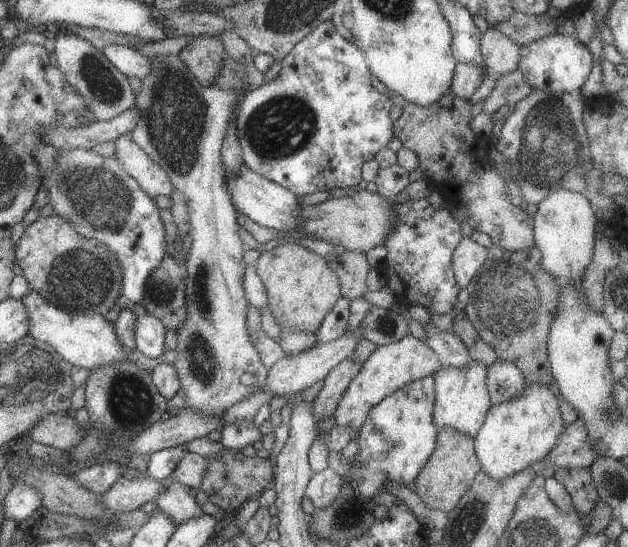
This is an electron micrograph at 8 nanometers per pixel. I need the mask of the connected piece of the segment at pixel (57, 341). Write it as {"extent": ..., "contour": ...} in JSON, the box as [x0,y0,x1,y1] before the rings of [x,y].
{"extent":[18,288,131,371],"contour":[[[28,288],[27,292],[18,299],[22,305],[24,305],[24,308],[26,309],[27,314],[27,334],[33,337],[36,341],[48,344],[49,346],[52,346],[52,349],[65,361],[68,362],[71,366],[75,366],[76,368],[81,368],[87,371],[92,371],[96,366],[103,366],[108,365],[111,363],[123,363],[124,361],[130,362],[128,360],[125,360],[127,353],[131,354],[130,351],[124,351],[122,346],[119,344],[119,340],[115,338],[114,332],[113,332],[113,324],[110,324],[107,322],[102,315],[99,314],[93,314],[93,315],[83,315],[80,313],[69,313],[65,310],[60,310],[57,308],[57,306],[54,306],[53,304],[50,304],[48,300],[46,300],[44,297],[41,297],[40,294],[38,294],[35,290],[32,290]]]}

